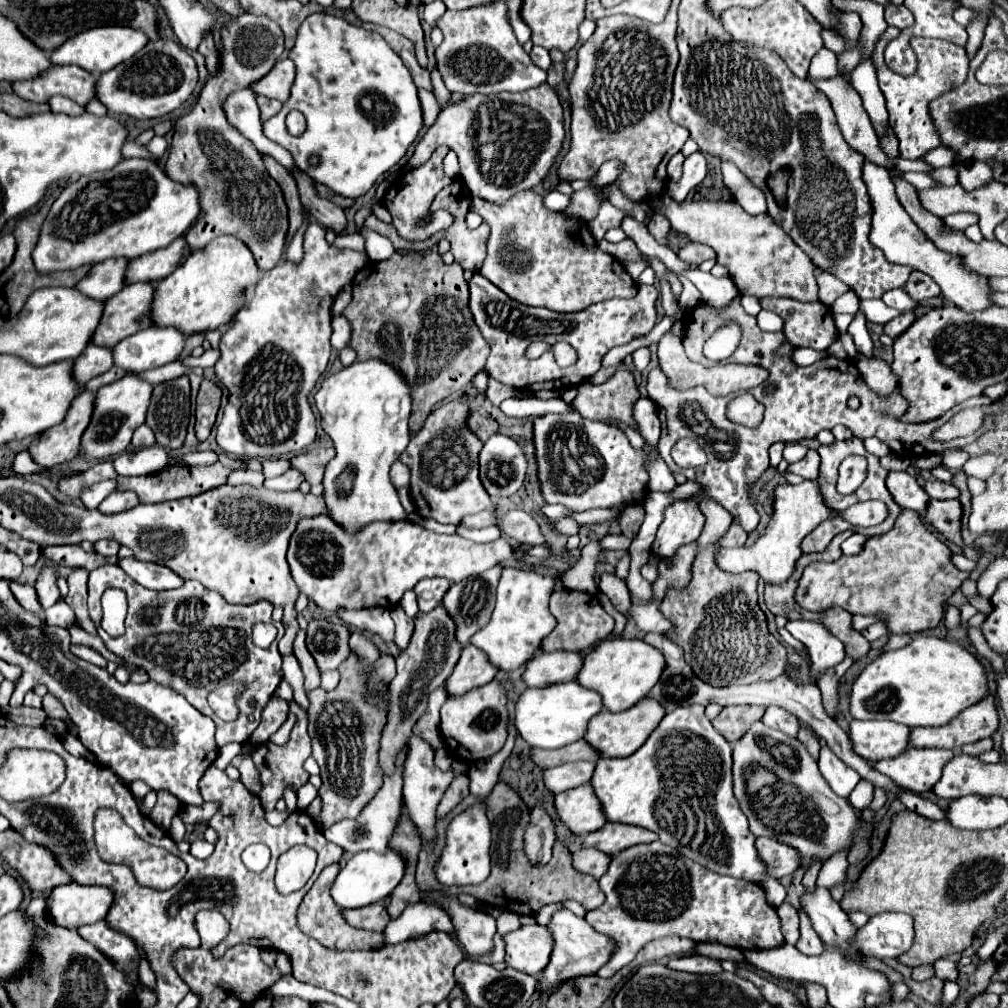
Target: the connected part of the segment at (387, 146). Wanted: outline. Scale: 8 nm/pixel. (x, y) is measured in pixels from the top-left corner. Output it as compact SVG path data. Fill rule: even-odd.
M325 12L311 14L303 20L289 58L297 64L297 78L281 112L263 122L265 136L287 148L293 154L297 168L315 182L329 186L339 196L363 196L379 176L389 172L405 156L407 148L415 142L419 130L423 128L423 110L417 86L407 66L381 34L367 32L361 26L353 26L347 20ZM291 110L299 110L307 118L307 132L303 136L291 136L287 131L285 116ZM311 154L321 158L319 166L309 166L307 160Z

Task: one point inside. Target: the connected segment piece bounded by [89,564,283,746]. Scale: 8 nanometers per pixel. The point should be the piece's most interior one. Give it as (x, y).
(185, 641)

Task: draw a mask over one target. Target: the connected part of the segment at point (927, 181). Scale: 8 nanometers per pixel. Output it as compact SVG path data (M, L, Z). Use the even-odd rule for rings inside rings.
M902 172L901 178L911 183L918 191L937 187L936 182L931 178L928 173Z

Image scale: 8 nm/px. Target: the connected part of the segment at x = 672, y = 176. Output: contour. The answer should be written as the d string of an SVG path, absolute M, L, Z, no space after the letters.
M681 152L675 154L675 156L669 160L669 164L667 164L667 176L669 176L669 180L677 182L677 180L681 178L681 166L683 166L683 160L685 160L685 156L683 156Z

